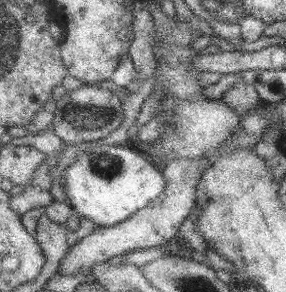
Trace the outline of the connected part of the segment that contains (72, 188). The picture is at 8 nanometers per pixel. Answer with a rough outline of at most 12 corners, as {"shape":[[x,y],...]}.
{"shape":[[117,139],[63,174],[68,205],[103,227],[163,194],[163,168]]}

